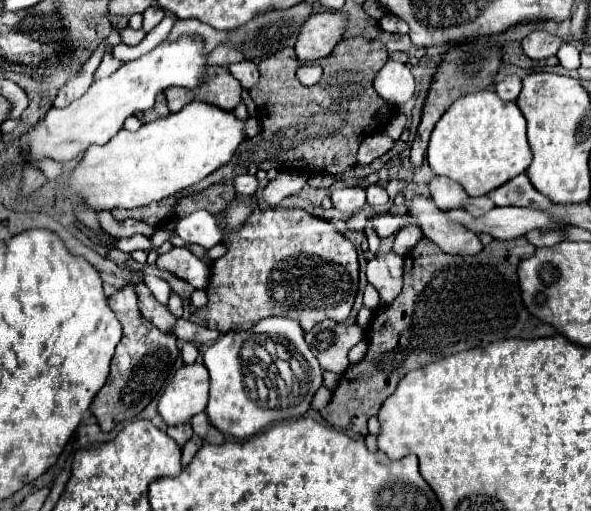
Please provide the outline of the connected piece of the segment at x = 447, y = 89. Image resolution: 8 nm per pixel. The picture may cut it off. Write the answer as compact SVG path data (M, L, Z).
M478 36L478 38L460 40L460 42L450 42L452 48L442 56L442 62L438 64L438 68L432 76L430 90L428 90L428 96L426 96L426 102L424 102L424 108L422 108L422 120L418 124L418 132L416 132L416 138L412 142L410 160L412 160L414 168L422 166L422 158L426 154L428 140L430 140L430 134L434 130L434 124L450 108L450 104L454 100L458 100L460 96L486 90L494 82L494 76L498 74L498 70L504 64L502 62L502 44L492 42L496 38L498 36Z

